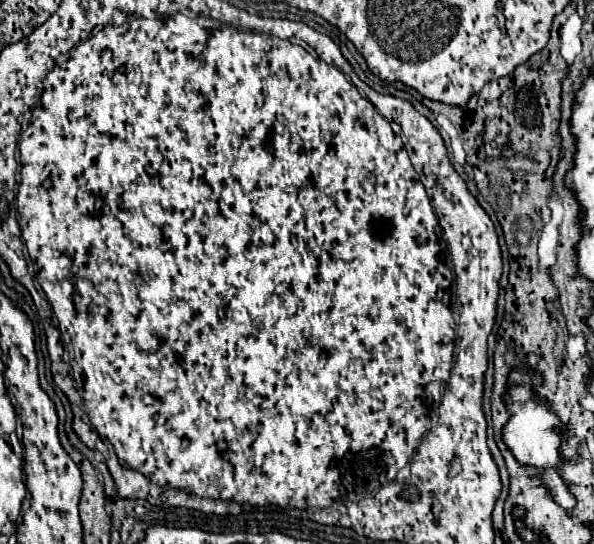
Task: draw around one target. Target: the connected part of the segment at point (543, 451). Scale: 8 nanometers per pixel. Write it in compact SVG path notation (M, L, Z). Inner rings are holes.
M513 370L509 376L509 392L507 392L507 408L511 412L511 418L507 422L507 426L503 428L503 440L507 444L507 448L513 452L513 456L521 462L521 464L533 464L543 468L543 482L547 484L547 488L551 490L551 496L557 504L561 504L567 512L571 512L571 508L575 506L575 498L569 492L567 484L559 478L557 474L557 462L559 458L559 444L561 444L561 436L557 434L555 428L561 428L561 422L555 414L551 414L547 410L545 402L535 402L533 394L531 394L531 386L537 382L537 378L531 372L521 372L521 370Z

